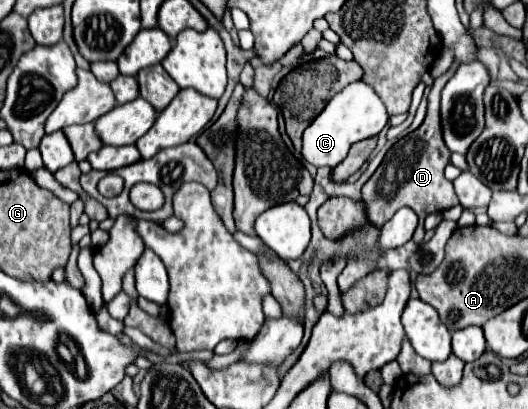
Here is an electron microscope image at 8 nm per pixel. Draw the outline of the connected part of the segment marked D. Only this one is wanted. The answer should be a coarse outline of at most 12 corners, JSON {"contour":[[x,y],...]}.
{"contour":[[434,79],[424,123],[402,137],[362,187],[370,225],[400,207],[418,215],[458,205],[444,177],[450,151]]}

